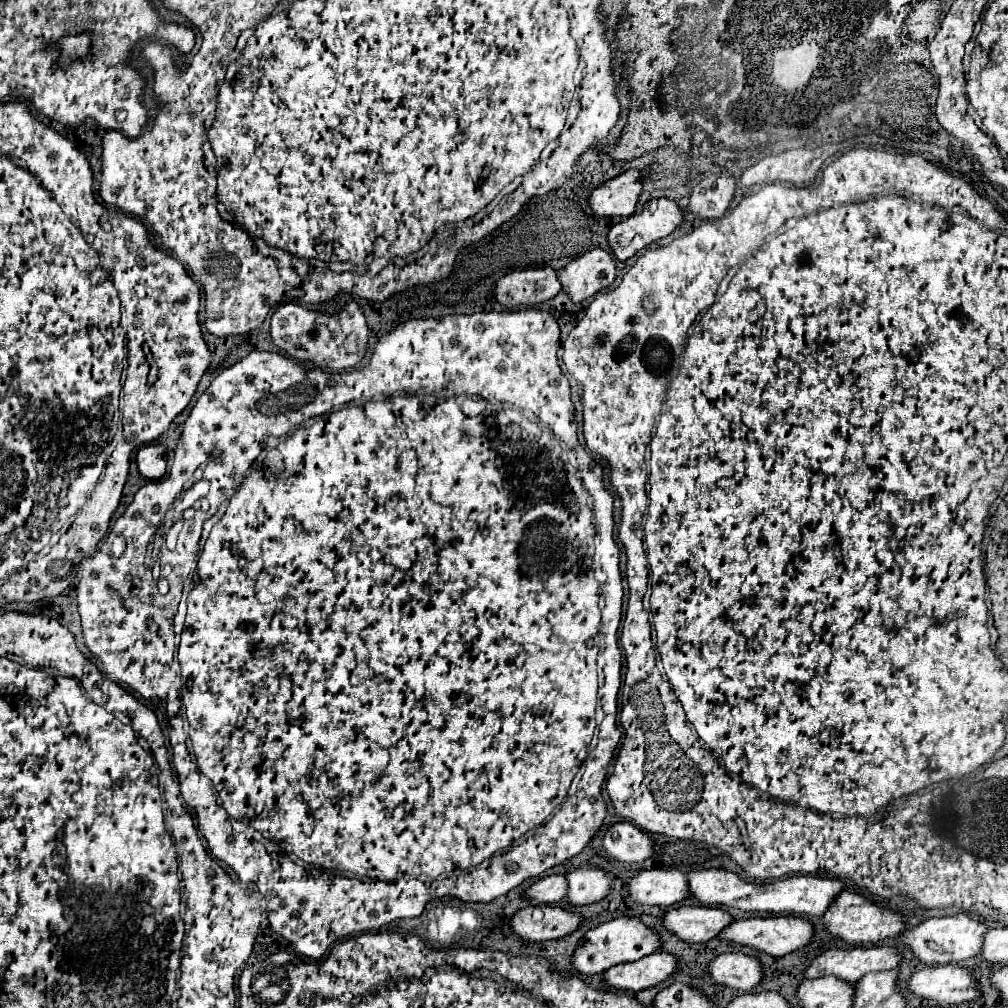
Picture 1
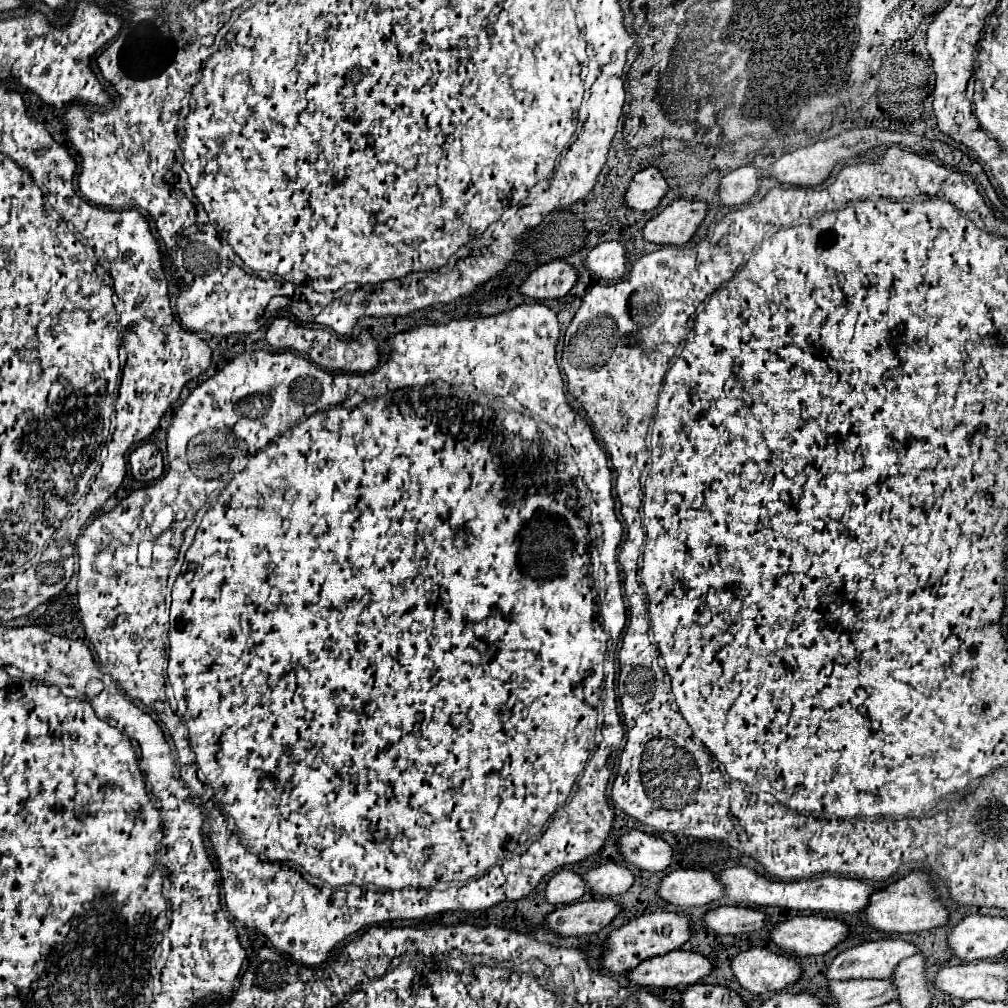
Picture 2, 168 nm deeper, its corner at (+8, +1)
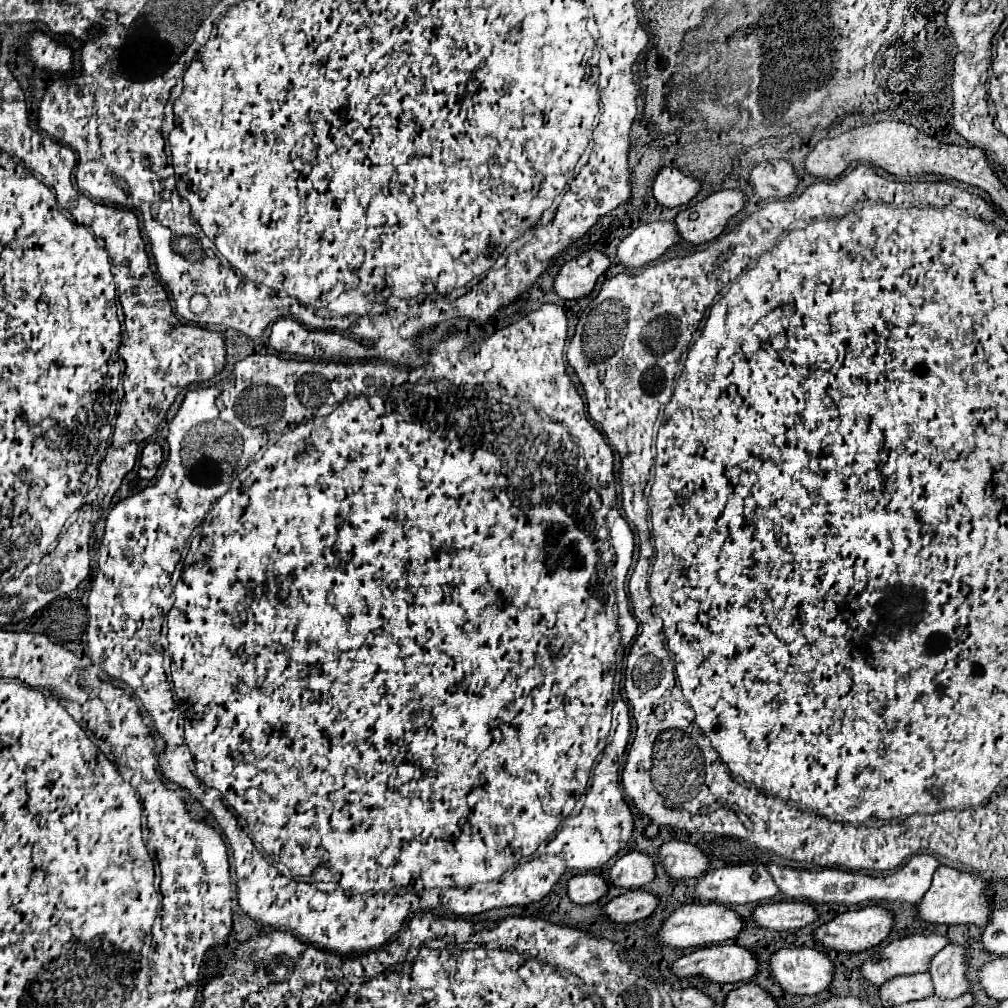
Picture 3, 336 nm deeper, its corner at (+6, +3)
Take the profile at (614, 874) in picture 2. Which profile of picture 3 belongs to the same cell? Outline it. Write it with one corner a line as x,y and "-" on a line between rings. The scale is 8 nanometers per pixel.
631,851
615,861
609,869
609,879
613,885
623,889
639,889
655,877
655,863
651,857

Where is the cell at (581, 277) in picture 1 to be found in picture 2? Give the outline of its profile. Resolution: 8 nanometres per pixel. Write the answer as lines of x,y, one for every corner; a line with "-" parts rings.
619,241
599,243
587,255
585,265
601,279
619,279
627,273
627,249

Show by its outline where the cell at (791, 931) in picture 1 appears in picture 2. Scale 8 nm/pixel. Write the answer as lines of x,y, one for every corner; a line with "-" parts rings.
801,915
783,921
771,939
785,951
805,955
825,955
851,935
851,927
841,919
821,915

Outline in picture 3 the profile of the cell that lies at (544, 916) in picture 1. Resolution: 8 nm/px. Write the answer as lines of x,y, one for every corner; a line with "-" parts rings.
637,889
611,899
607,905
603,905
601,913
615,923
633,923
649,917
655,907
657,907
657,897

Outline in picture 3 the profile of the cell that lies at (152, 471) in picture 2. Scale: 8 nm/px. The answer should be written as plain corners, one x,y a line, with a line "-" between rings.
149,443
145,445
143,453
141,453
141,465
139,465
139,475
143,479
153,479
159,471
159,465
163,461
163,453
161,453
161,445
157,443

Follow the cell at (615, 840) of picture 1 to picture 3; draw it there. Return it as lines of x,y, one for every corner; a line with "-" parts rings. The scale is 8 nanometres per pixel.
665,841
659,847
659,859
671,877
701,877
709,863
695,845
683,841

